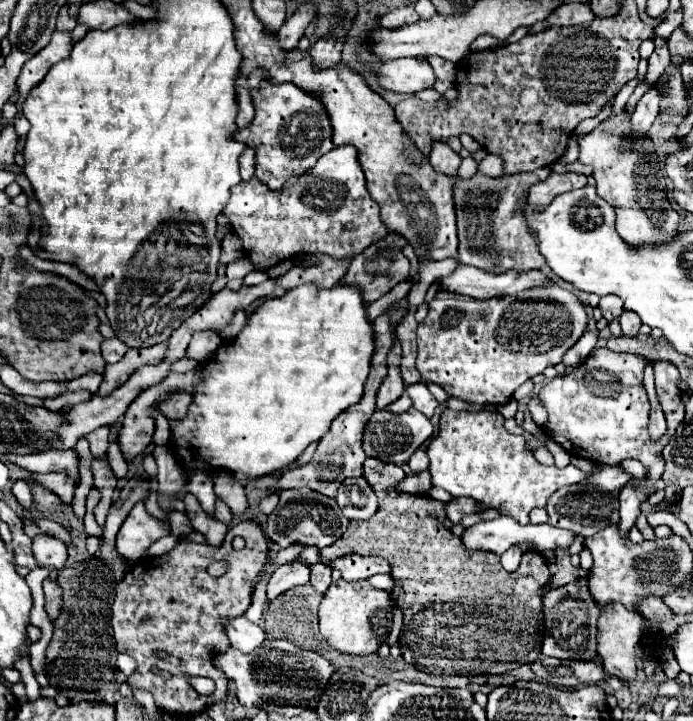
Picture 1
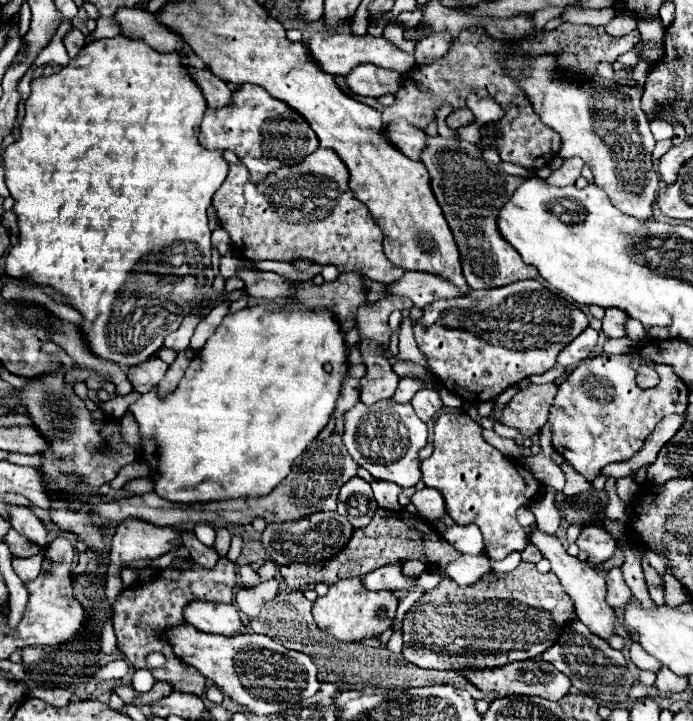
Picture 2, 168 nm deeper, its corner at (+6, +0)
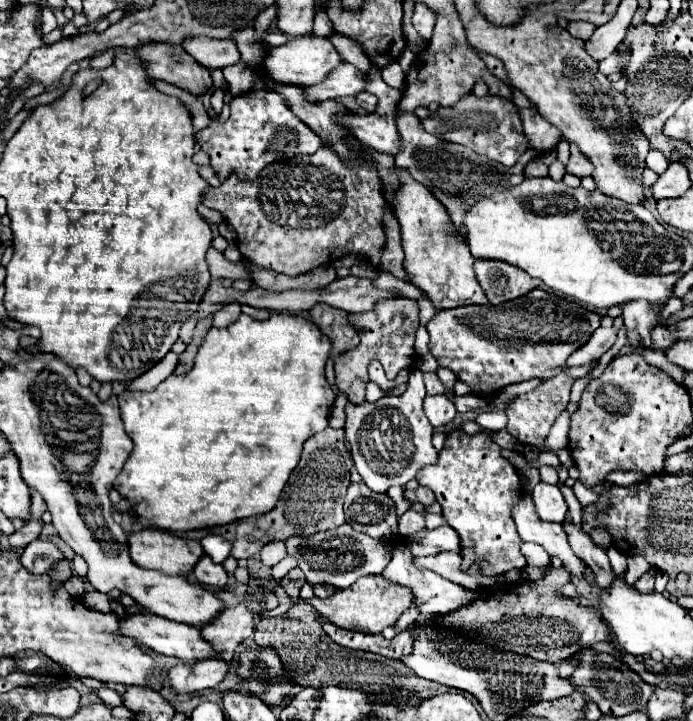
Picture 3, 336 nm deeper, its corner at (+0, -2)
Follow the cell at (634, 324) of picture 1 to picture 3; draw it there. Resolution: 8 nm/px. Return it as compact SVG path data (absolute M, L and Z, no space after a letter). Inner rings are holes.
M654 326L652 332L650 332L650 336L652 336L652 346L656 350L668 350L676 342L674 336L668 332L666 326Z

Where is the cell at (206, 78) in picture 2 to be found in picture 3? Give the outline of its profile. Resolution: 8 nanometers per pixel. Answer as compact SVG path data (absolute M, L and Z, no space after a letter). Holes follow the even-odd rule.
M144 44L136 54L148 62L148 74L154 80L170 82L196 96L204 96L212 88L210 70L202 68L182 46L174 44Z

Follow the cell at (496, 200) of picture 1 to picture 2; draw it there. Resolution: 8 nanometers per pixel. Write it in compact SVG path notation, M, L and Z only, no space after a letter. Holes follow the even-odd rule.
M428 136L420 162L430 174L432 192L458 244L468 286L472 290L484 290L508 286L520 280L536 280L538 274L534 266L524 264L520 254L516 254L516 250L512 250L512 246L508 246L496 230L496 214L500 212L500 206L508 202L512 192L520 186L522 178L508 176L498 164L488 164L482 158L478 146L472 146L470 142L448 140L442 136Z

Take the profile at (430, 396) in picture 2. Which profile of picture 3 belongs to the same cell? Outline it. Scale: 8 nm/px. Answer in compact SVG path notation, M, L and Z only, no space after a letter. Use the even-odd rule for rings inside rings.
M444 394L426 396L424 398L424 412L426 412L426 416L434 428L452 422L452 418L456 416L454 404Z

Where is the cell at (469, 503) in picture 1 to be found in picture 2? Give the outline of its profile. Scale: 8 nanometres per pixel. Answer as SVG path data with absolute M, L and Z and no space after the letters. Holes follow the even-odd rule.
M432 488L418 490L412 496L412 504L416 506L418 516L428 524L432 524L444 516L444 498L438 490L432 490Z

